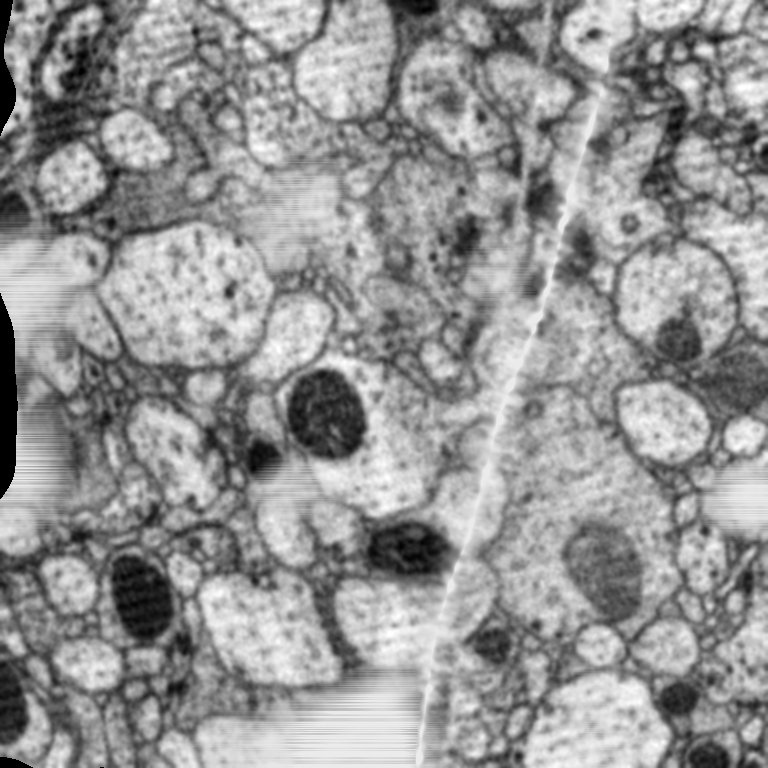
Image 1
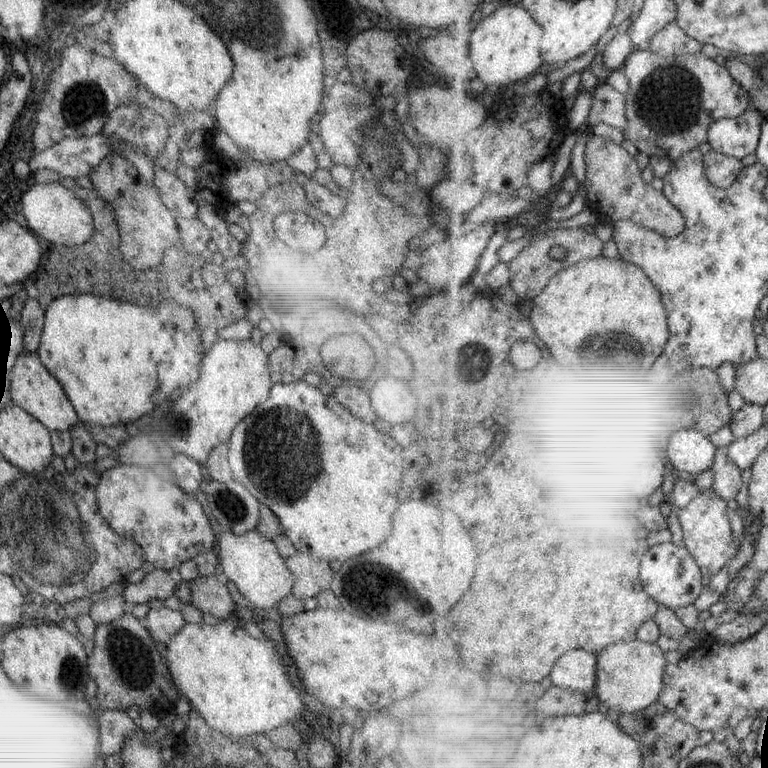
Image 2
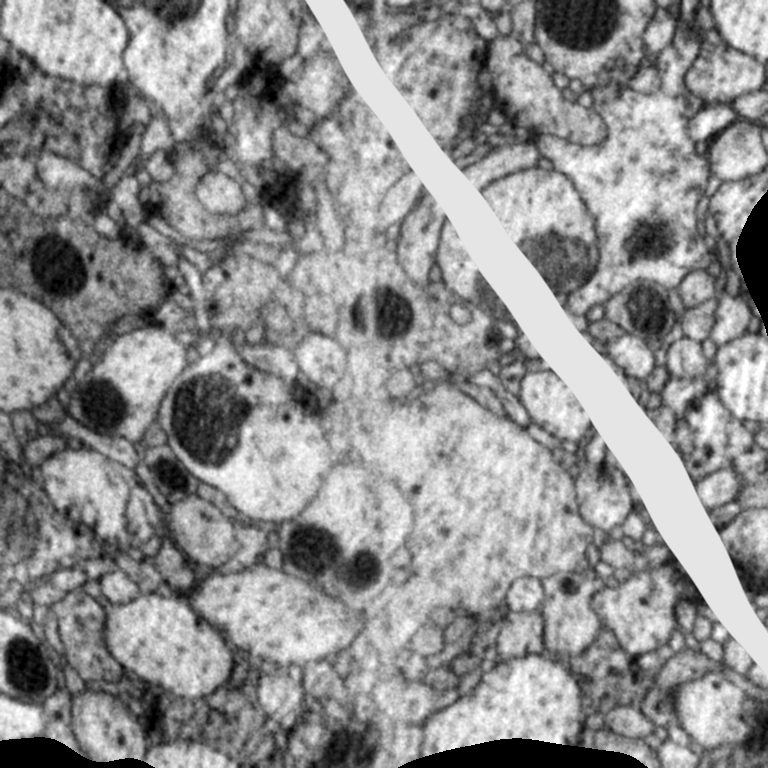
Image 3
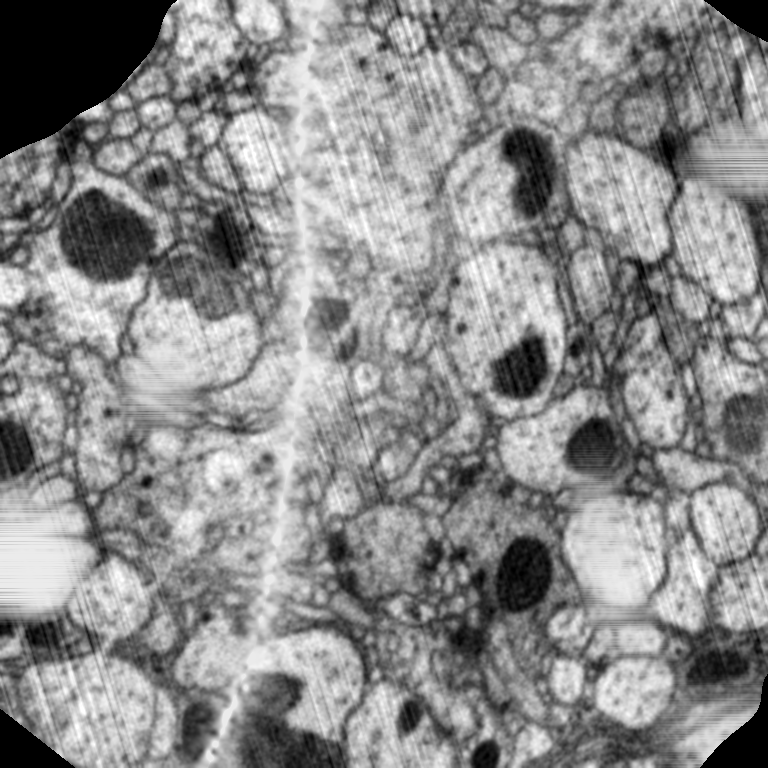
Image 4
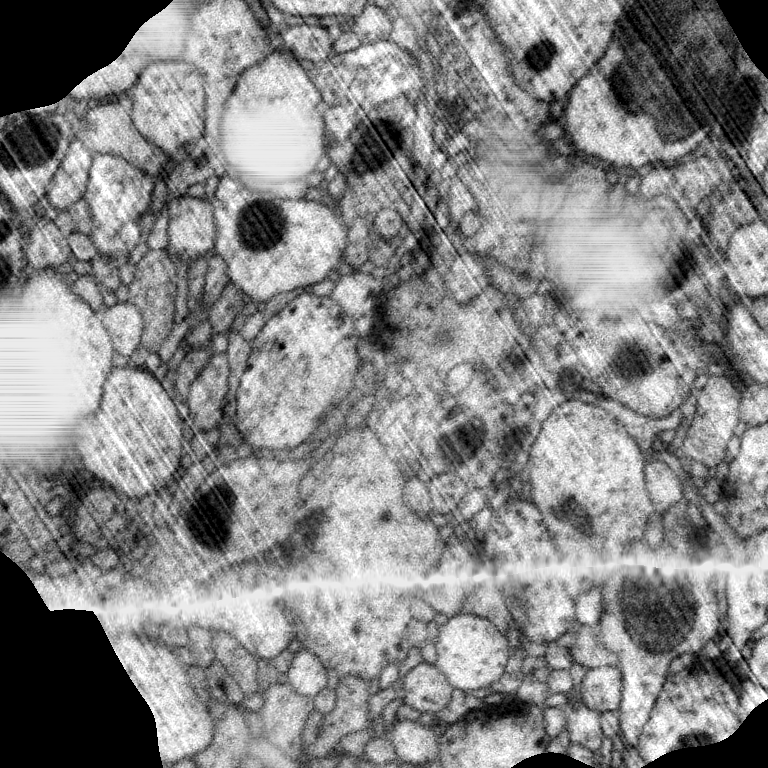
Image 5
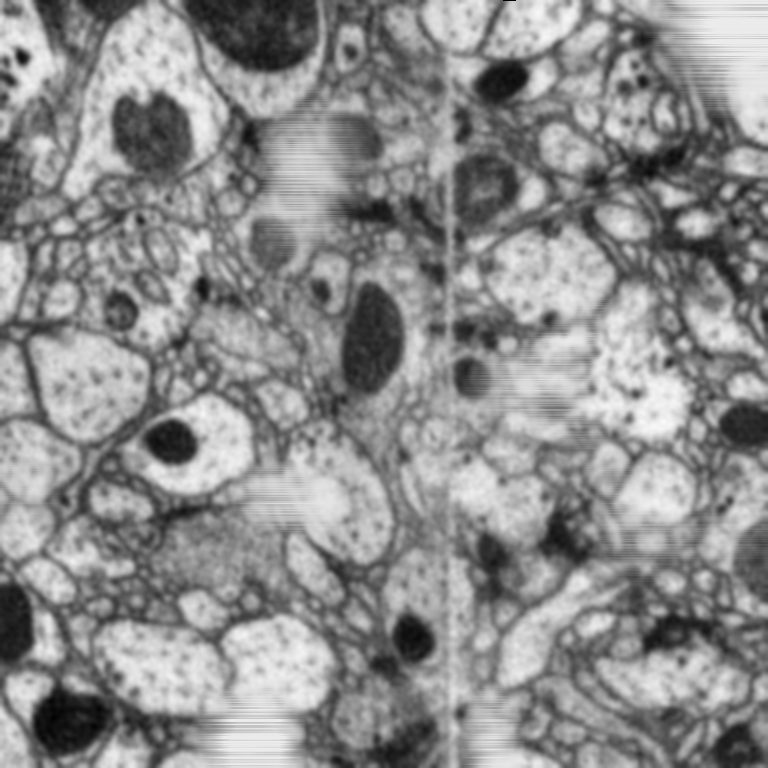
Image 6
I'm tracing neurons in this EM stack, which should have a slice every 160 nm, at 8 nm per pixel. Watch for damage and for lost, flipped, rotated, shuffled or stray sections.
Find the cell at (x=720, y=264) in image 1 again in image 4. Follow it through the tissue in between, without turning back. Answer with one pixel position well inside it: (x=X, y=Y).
(x=194, y=327)

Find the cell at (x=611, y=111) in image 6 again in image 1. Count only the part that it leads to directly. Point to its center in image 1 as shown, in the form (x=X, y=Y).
(x=761, y=79)

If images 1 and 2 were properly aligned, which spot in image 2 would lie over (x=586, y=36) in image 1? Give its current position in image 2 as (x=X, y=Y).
(x=501, y=55)

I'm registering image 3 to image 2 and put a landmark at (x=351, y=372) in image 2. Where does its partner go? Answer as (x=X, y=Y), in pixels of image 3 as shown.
(x=273, y=329)

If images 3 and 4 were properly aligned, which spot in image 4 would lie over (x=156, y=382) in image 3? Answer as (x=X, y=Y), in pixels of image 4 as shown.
(x=534, y=433)

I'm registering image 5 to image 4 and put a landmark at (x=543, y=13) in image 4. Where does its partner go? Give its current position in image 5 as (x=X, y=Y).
(x=164, y=644)

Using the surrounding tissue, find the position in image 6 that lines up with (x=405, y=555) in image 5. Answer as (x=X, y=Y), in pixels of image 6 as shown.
(x=537, y=482)

